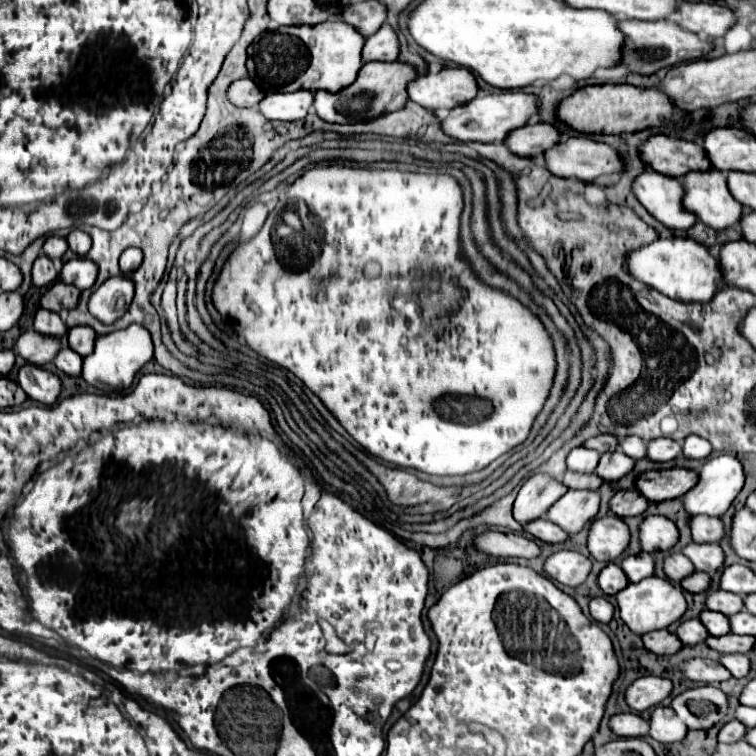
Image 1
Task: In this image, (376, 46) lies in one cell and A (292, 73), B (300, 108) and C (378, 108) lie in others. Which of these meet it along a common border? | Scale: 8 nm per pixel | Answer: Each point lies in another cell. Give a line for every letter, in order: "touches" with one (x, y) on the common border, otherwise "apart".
A: touches (361, 50)
B: apart
C: touches (379, 61)

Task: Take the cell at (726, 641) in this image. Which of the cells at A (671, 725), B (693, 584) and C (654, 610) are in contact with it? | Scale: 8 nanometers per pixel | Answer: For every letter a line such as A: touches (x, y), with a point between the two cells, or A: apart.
A: apart
B: apart
C: apart

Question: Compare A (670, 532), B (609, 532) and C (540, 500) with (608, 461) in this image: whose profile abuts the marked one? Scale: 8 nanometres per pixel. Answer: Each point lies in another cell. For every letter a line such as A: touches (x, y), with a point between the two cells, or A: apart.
A: apart
B: apart
C: apart

